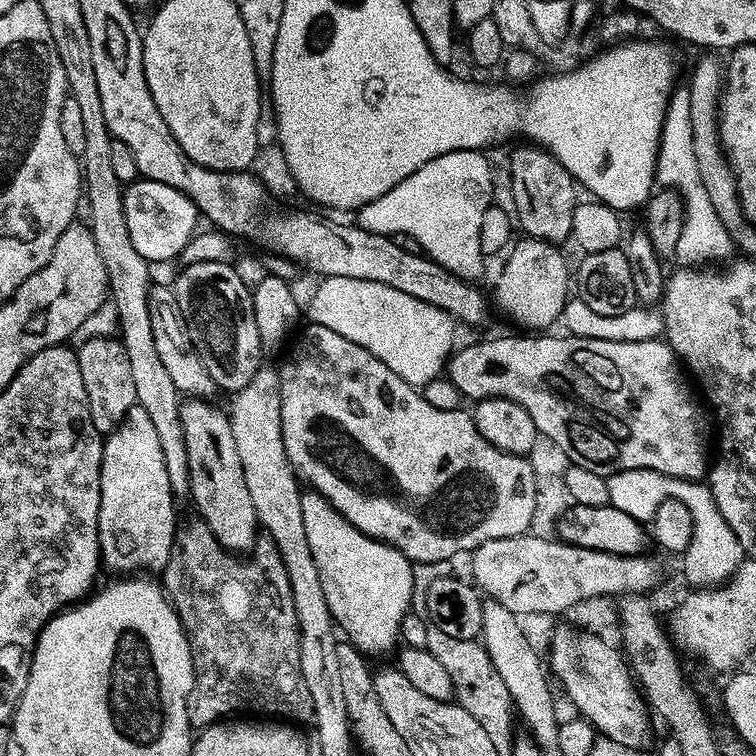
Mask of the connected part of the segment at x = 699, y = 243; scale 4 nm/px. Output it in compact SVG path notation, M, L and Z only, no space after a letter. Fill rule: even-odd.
M684 86L677 87L669 100L660 133L659 154L656 156L656 179L661 185L679 192L684 200L684 225L678 238L675 259L684 266L704 266L712 262L708 260L727 261L733 255L734 245L726 226L722 226L718 213L714 211L710 194L706 194L706 186L702 186L702 178L698 174L698 158L694 158L693 126L690 124L690 98Z

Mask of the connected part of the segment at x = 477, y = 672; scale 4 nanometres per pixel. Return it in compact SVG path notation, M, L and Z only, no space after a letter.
M433 627L429 631L426 647L434 654L434 658L438 658L438 662L442 662L442 666L446 666L452 679L455 699L486 727L486 734L490 735L491 740L499 744L511 743L514 738L512 730L514 720L516 721L516 710L508 688L492 665L483 643L450 638L450 634L442 634L442 630Z

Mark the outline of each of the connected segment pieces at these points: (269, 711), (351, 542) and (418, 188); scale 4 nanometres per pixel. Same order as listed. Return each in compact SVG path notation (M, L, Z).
M194 518L189 524L181 523L168 565L162 573L162 587L182 622L192 651L196 671L196 686L190 701L193 729L203 730L243 708L253 708L264 718L283 718L288 722L313 719L314 702L300 665L300 619L284 559L276 549L276 543L269 538L257 539L251 555L241 558L221 548L202 519Z
M304 490L300 493L300 501L302 526L306 526L306 542L316 563L318 588L322 593L323 607L324 604L328 607L327 615L335 621L339 631L343 635L345 632L348 635L345 637L361 652L371 654L371 652L388 652L392 647L395 649L401 639L401 624L413 607L412 591L416 588L416 580L412 577L413 561L408 560L399 550L384 543L383 540L362 534L362 530L354 527L322 494Z
M458 150L450 154L442 154L426 166L414 170L410 178L398 182L394 190L382 194L374 202L367 204L365 208L359 209L359 227L367 232L377 232L380 236L395 237L395 232L401 232L412 240L421 244L419 247L426 253L428 259L440 264L454 275L463 280L479 281L479 276L484 272L486 257L482 250L482 214L486 214L489 204L493 203L492 196L492 168L483 151Z

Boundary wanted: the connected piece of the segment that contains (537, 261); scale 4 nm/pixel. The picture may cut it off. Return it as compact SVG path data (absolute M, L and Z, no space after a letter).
M517 239L507 253L508 261L496 280L494 304L516 324L529 324L532 330L548 330L556 319L563 317L564 306L570 299L570 268L568 272L568 264L557 245L547 240L523 239Z

